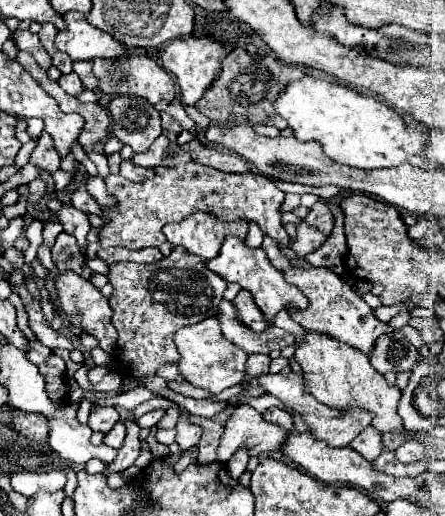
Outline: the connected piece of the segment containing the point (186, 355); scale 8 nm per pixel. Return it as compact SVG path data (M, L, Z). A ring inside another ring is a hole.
M208 317L206 321L200 321L196 325L182 327L174 333L174 343L180 353L178 369L180 375L194 387L206 389L210 393L220 393L232 385L238 385L244 377L244 365L248 359L248 353L232 345L220 331L220 321L216 317Z

